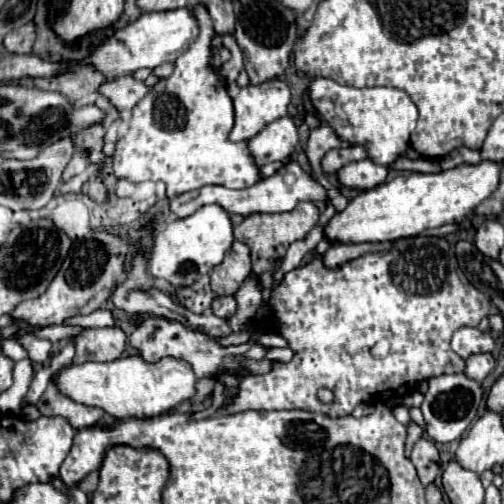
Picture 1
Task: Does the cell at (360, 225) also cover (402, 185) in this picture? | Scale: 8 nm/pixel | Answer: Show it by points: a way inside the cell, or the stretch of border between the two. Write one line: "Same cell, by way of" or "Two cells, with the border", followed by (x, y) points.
Same cell, by way of (385, 225)

